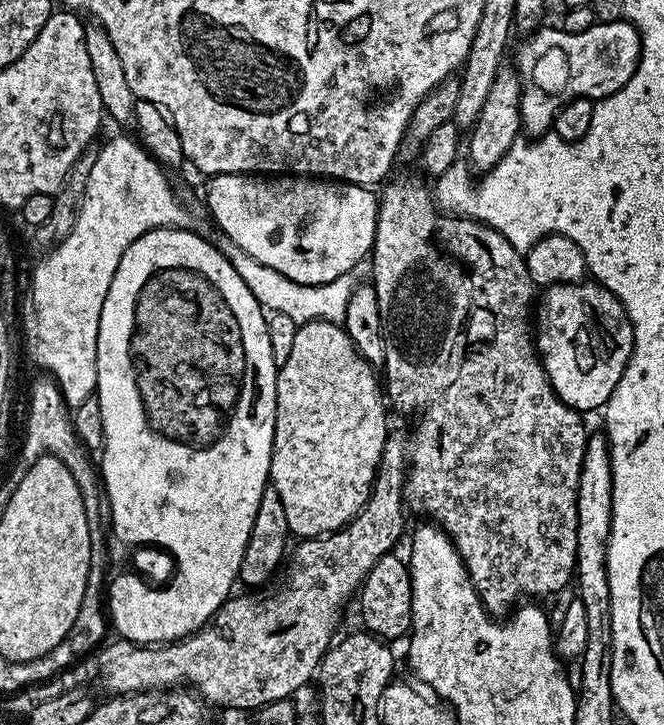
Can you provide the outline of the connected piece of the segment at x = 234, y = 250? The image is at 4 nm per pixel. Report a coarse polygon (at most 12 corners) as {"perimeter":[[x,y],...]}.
{"perimeter":[[228,237],[221,253],[265,311],[297,326],[341,323],[367,261],[324,284],[296,283]]}

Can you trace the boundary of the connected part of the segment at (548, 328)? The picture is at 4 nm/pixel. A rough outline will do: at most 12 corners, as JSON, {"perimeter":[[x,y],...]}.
{"perimeter":[[595,282],[543,295],[538,355],[581,414],[632,357],[622,302]]}

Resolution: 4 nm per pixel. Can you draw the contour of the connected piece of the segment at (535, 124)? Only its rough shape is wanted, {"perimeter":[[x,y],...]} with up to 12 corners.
{"perimeter":[[542,28],[514,61],[522,128],[553,127],[536,88],[599,102],[630,82],[640,32]]}

